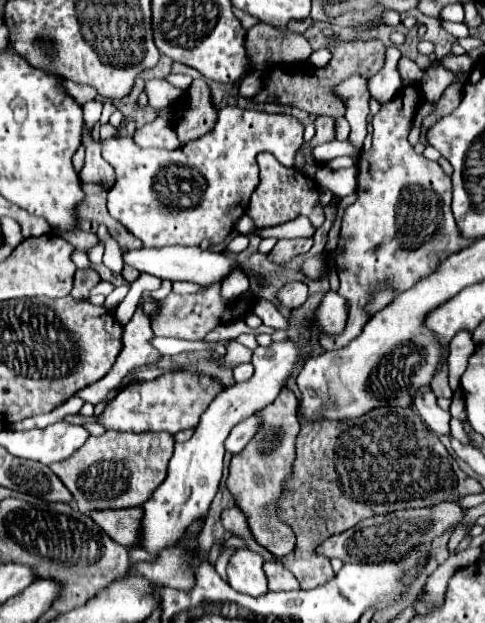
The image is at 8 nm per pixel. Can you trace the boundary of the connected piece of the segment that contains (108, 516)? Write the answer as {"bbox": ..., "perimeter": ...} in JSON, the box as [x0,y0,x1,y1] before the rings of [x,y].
{"bbox":[90,508,142,550],"perimeter":[[[122,508],[122,510],[94,510],[90,512],[94,522],[120,546],[126,550],[140,546],[138,530],[142,528],[142,508]]]}

